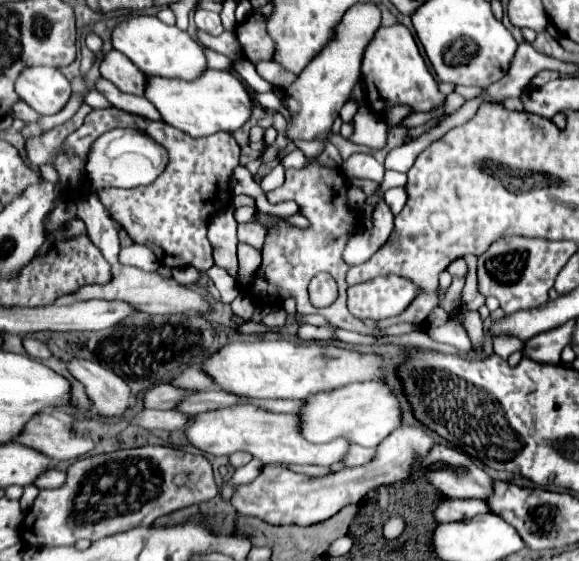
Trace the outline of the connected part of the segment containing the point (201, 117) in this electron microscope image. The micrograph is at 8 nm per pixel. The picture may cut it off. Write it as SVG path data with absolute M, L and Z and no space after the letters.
M210 68L200 78L196 78L196 82L184 82L176 78L148 78L146 98L156 106L166 124L194 138L210 136L216 132L232 134L252 118L254 108L254 102L238 76Z

